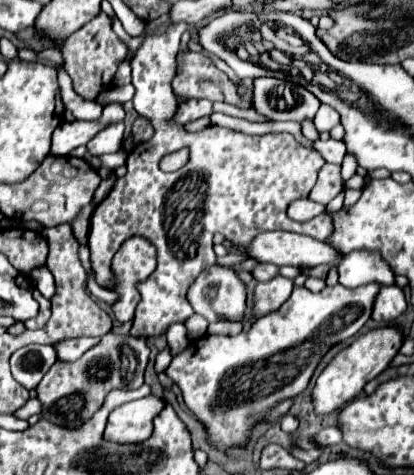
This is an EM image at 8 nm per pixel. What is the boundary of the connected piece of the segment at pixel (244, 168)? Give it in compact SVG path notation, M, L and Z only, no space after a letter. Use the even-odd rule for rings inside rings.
M163 22L153 32L147 34L141 48L137 50L135 58L131 60L131 84L135 86L135 98L133 106L137 114L149 118L155 134L147 140L137 144L129 156L127 156L127 174L117 180L109 196L97 204L93 216L91 216L91 228L89 228L89 252L91 252L91 266L95 272L95 282L101 288L115 288L117 282L111 272L111 258L119 250L119 246L131 238L131 236L143 236L157 248L157 268L155 272L137 284L141 302L135 310L135 320L131 328L131 336L157 336L167 330L173 322L185 322L193 312L187 300L183 300L183 292L187 292L187 284L203 272L205 266L213 264L213 234L239 234L241 242L251 240L251 236L257 236L259 232L267 230L289 230L297 234L307 234L319 242L327 244L327 238L333 234L333 218L327 214L321 214L305 224L293 222L287 218L287 206L293 200L307 198L311 188L315 186L317 172L325 164L319 152L299 144L291 134L265 134L265 136L247 136L243 132L235 132L221 126L207 126L201 132L187 132L183 124L173 122L173 116L177 112L175 96L171 96L171 80L175 76L175 58L179 52L181 34L187 30L187 24L183 22ZM181 148L189 148L189 162L179 168L177 172L163 172L159 168L159 162L165 154L177 152Z

